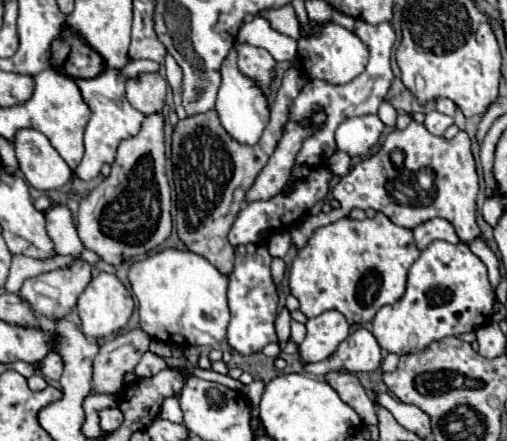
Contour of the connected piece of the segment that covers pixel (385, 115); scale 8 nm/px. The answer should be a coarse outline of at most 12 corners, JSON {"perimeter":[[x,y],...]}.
{"perimeter":[[383,101],[379,107],[379,119],[395,127],[397,111],[389,101]]}

